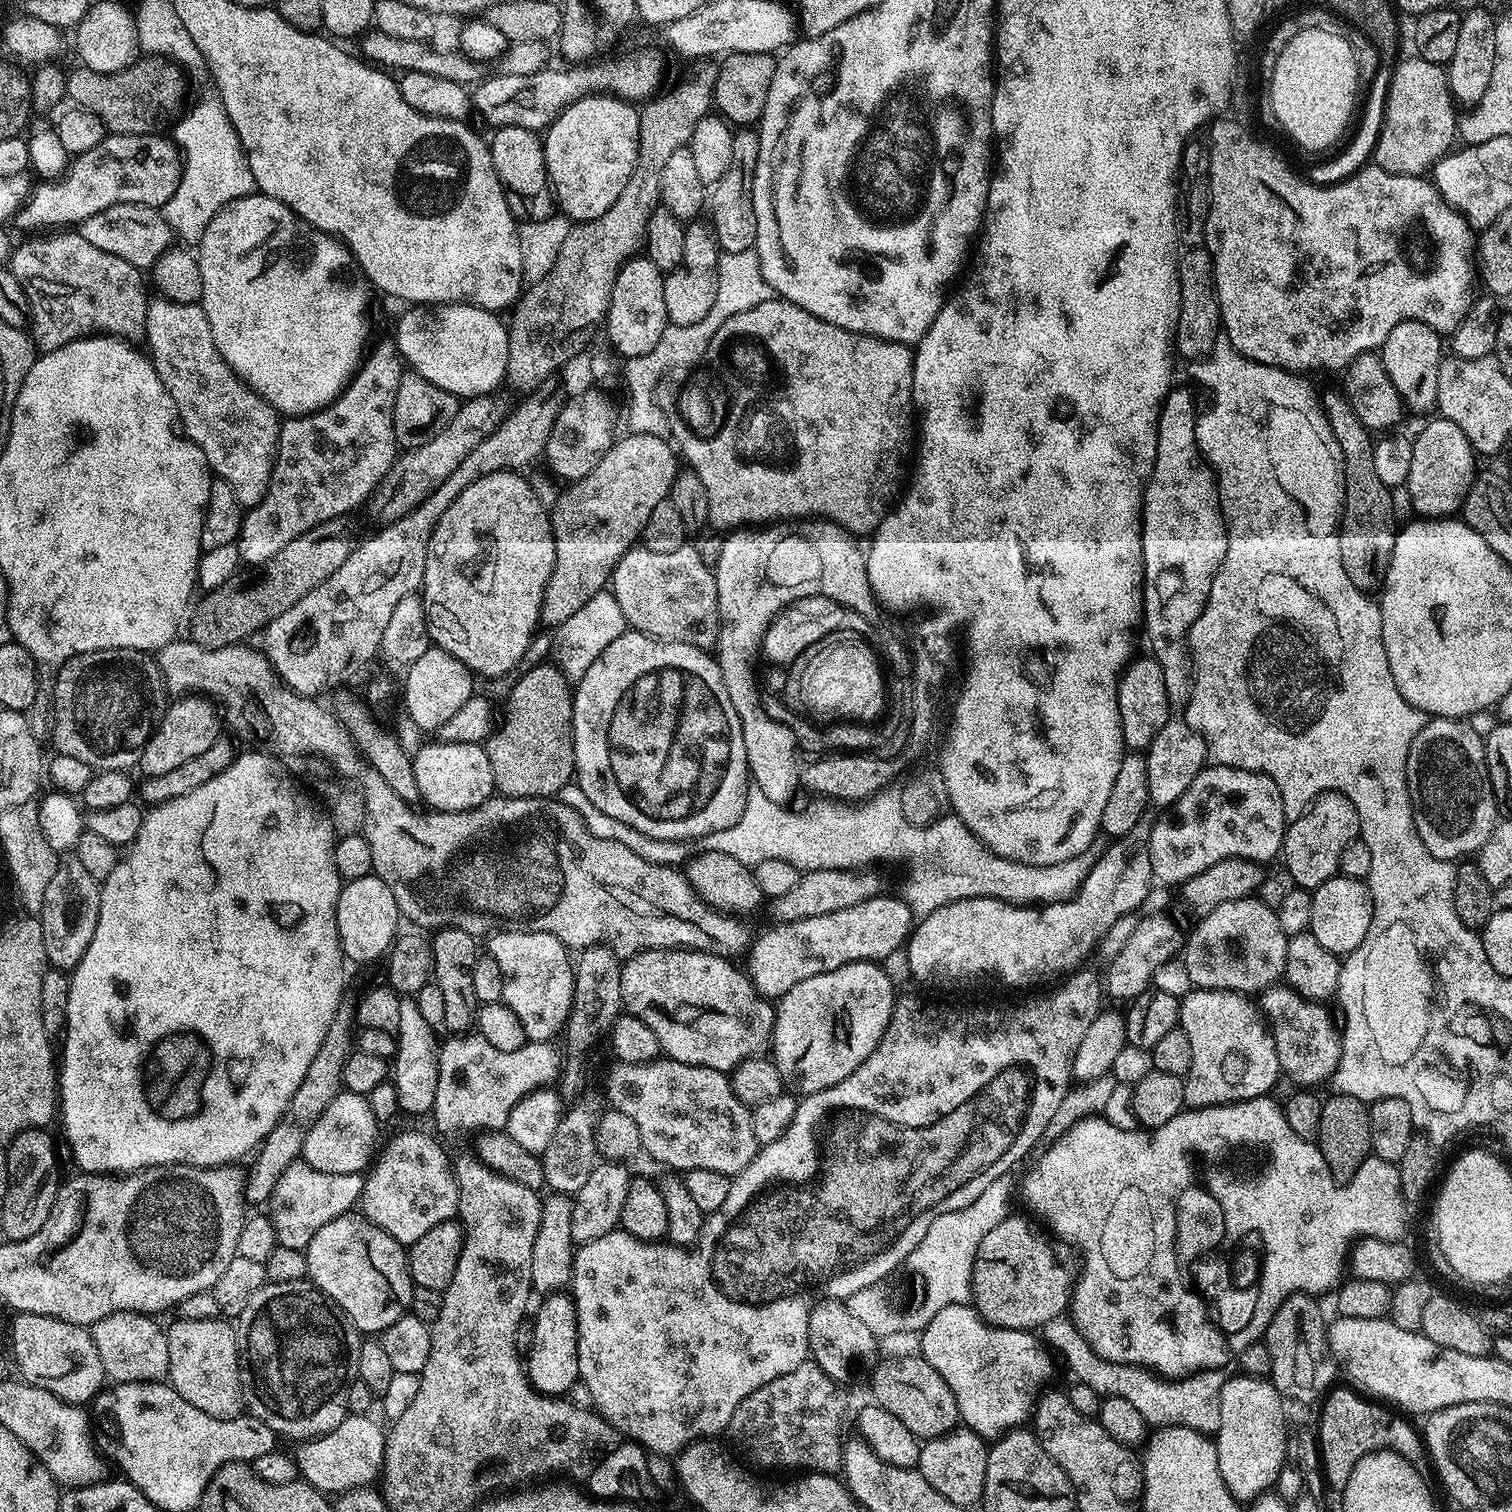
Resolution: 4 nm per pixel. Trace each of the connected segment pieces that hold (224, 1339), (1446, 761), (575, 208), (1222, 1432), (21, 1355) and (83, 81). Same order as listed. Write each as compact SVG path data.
M181 1318L174 1319L172 1325L167 1325L168 1367L167 1383L179 1394L189 1409L200 1411L201 1417L209 1416L219 1420L229 1420L245 1411L244 1395L240 1389L240 1359L236 1349L236 1330L227 1319L217 1318L208 1321L190 1321Z
M1432 718L1410 742L1406 782L1414 826L1430 854L1439 860L1459 861L1479 853L1498 823L1496 792L1488 781L1484 740L1460 718Z
M611 94L584 96L568 108L562 109L556 120L549 124L542 136L548 182L552 186L559 211L561 208L572 222L596 220L606 214L606 210L610 210L614 202L618 202L618 196L622 194L622 190L626 190L626 182L630 182L630 174L634 174L634 166L638 162L639 125L637 105Z
M1243 1374L1233 1375L1226 1381L1222 1386L1220 1401L1222 1402L1222 1422L1220 1429L1214 1434L1218 1470L1222 1474L1222 1482L1226 1482L1232 1496L1241 1502L1251 1502L1257 1496L1267 1493L1275 1485L1278 1474L1289 1459L1288 1426L1283 1420L1286 1404L1276 1387L1267 1379Z
M21 1312L11 1318L13 1319L12 1329L8 1332L8 1340L12 1343L10 1360L15 1371L16 1368L20 1371L17 1372L19 1379L23 1380L25 1384L54 1394L65 1404L84 1406L96 1399L98 1393L105 1387L106 1377L102 1358L98 1358L98 1346L94 1346L94 1338L85 1325L62 1322L58 1318L29 1312Z
M145 55L126 70L118 70L114 74L102 74L98 70L76 66L73 72L67 73L66 96L69 101L72 99L75 107L98 114L109 133L117 136L147 136L163 129L160 127L181 111L184 80L185 73L169 59Z

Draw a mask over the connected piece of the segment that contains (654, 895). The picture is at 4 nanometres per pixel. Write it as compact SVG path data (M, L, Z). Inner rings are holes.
M378 775L371 777L372 781L369 782L368 788L366 787L366 799L368 802L368 823L364 825L362 829L362 835L366 838L366 842L370 842L370 854L372 855L372 871L378 878L382 878L382 882L386 882L386 886L390 886L390 894L394 894L394 898L398 902L400 907L400 915L405 921L413 920L415 927L420 930L438 930L443 926L451 926L453 928L461 928L470 933L471 936L478 938L478 906L480 908L490 908L490 910L502 910L502 912L524 912L524 910L532 910L532 908L540 908L540 906L550 906L554 902L554 890L556 890L556 880L554 880L554 852L556 852L556 844L564 844L564 850L570 848L570 852L574 854L574 848L576 852L580 850L588 850L588 862L594 864L594 868L608 868L612 874L616 872L616 878L622 878L618 880L616 886L622 886L618 888L620 896L624 896L624 892L628 894L628 904L632 908L636 908L638 904L632 904L632 902L640 902L640 906L644 908L662 908L662 910L668 910L668 912L674 912L682 918L688 918L692 922L698 922L702 926L704 932L712 934L720 948L707 948L710 950L710 954L715 956L726 956L729 958L737 958L736 956L743 957L745 953L749 951L750 945L753 943L753 933L748 933L748 928L743 924L743 919L737 918L735 915L722 912L718 908L713 908L712 905L708 904L692 888L692 883L688 880L687 875L679 867L671 864L655 864L654 862L646 862L642 858L638 858L638 854L634 854L634 850L630 850L627 846L622 846L622 842L614 842L613 840L603 840L603 842L590 842L590 830L582 822L582 818L574 810L570 810L559 798L545 798L542 796L531 796L530 798L514 798L509 796L507 798L496 794L493 795L491 800L485 802L481 808L472 808L469 812L442 812L431 811L428 815L430 816L419 816L410 805L404 801L405 797L401 794L395 793L394 790L386 784L386 782Z

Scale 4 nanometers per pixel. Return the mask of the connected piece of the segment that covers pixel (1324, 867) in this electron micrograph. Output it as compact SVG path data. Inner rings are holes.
M1322 792L1313 800L1316 801L1309 808L1307 805L1297 820L1285 827L1282 849L1282 861L1288 867L1287 879L1295 887L1309 890L1322 886L1322 882L1339 873L1342 850L1360 836L1358 810L1354 810L1354 802L1350 802L1346 794Z

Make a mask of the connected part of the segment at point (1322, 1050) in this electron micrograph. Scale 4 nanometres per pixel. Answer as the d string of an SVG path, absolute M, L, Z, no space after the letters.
M1273 986L1265 988L1258 1000L1268 1027L1276 1043L1283 1073L1292 1076L1300 1086L1316 1086L1331 1077L1340 1060L1341 1033L1332 1025L1328 1012L1321 1003L1303 1000L1293 988Z

